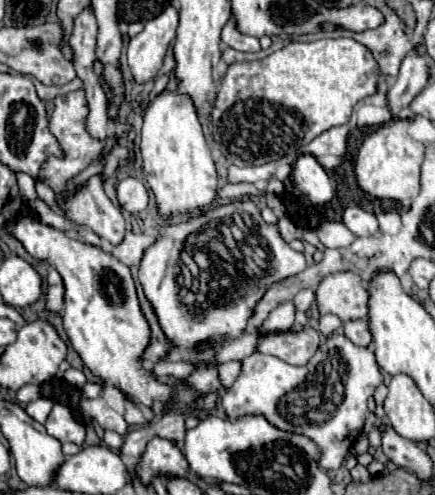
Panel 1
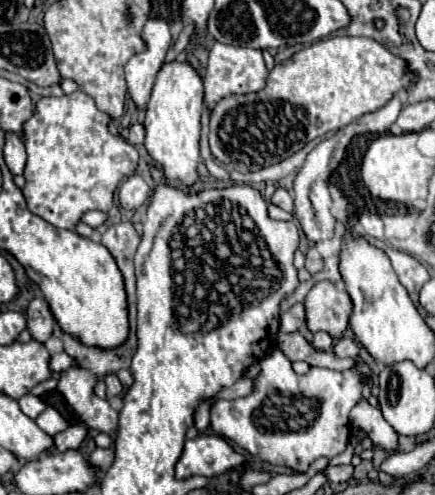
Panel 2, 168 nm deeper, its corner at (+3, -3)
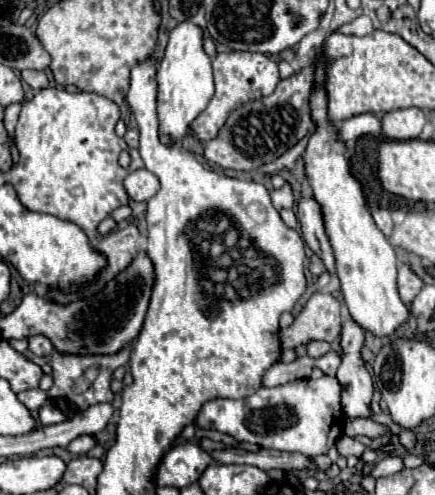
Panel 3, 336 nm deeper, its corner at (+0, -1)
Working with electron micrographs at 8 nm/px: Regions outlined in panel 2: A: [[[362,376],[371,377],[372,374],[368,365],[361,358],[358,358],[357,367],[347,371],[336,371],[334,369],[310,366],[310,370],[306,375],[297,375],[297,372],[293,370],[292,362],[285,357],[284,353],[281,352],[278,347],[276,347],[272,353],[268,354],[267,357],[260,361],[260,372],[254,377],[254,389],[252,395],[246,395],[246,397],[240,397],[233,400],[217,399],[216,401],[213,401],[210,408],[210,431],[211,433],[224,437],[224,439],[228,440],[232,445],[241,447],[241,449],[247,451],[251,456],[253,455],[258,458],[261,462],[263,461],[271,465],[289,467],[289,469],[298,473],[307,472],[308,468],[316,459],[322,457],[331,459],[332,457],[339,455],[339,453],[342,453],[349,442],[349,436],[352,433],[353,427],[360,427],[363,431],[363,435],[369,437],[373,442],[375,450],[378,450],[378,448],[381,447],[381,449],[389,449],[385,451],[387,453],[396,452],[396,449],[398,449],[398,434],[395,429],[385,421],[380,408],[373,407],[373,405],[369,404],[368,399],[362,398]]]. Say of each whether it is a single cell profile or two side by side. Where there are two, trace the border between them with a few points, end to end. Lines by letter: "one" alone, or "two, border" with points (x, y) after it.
A: two, border (362, 398), (348, 412), (349, 422), (353, 426)

